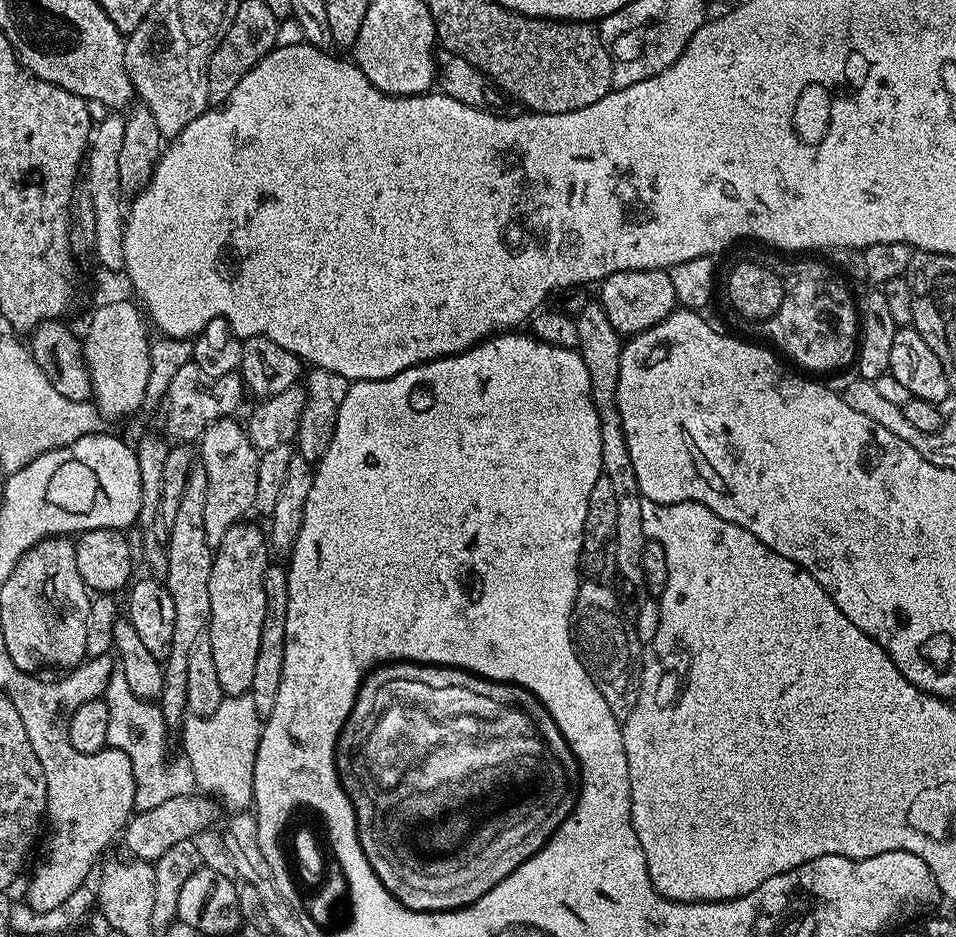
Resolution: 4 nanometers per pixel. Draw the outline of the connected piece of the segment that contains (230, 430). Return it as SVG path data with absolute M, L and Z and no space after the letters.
M225 418L222 420L214 420L206 425L204 433L200 435L198 441L198 460L204 465L206 470L206 482L208 489L206 490L206 534L208 535L208 543L215 546L222 542L222 538L226 534L226 530L230 530L230 526L241 523L245 519L244 516L249 511L253 511L256 502L256 491L258 490L258 462L260 461L260 452L252 444L248 437L248 429L243 423L240 424L236 418Z

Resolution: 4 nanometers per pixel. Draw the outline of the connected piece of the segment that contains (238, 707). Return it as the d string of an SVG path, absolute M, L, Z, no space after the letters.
M252 694L225 697L219 704L218 710L210 716L189 713L181 721L180 730L182 730L182 746L186 754L184 758L195 775L197 787L216 797L231 813L249 809L253 803L254 762L257 761L257 748L262 730L262 718L257 714Z

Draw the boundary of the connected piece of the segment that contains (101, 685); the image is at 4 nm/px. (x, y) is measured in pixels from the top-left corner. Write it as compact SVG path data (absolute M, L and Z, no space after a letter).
M107 655L107 656L94 656L94 657L85 659L83 664L77 664L75 668L65 671L63 675L61 675L61 676L64 676L61 678L61 680L40 680L44 678L37 678L35 675L29 674L27 672L12 672L12 676L8 676L7 691L10 693L12 697L14 706L22 714L22 726L26 726L26 735L28 735L30 738L30 746L34 746L34 754L38 758L38 762L42 762L42 770L46 774L46 798L48 799L48 811L46 813L46 828L47 828L47 831L48 831L48 828L50 831L52 831L52 837L50 837L48 840L48 853L45 854L44 861L42 861L41 864L38 865L37 868L33 870L32 881L30 881L28 884L28 896L26 896L26 903L30 905L30 907L32 907L35 912L49 912L50 910L54 910L54 906L62 906L62 902L66 902L66 898L70 898L70 894L74 894L74 890L78 890L79 888L85 887L85 885L89 883L88 875L91 874L92 867L94 867L96 864L96 859L98 859L99 856L102 855L103 852L107 850L108 843L110 843L111 840L115 838L115 836L117 839L117 837L119 837L121 833L123 833L125 824L127 824L128 821L131 820L134 815L134 809L136 807L136 798L138 795L138 785L137 785L136 779L134 778L134 770L130 766L130 758L126 758L126 754L122 754L122 750L118 750L117 748L110 748L107 746L104 747L103 750L101 750L100 752L95 752L94 754L82 754L78 750L74 750L74 746L70 746L70 738L68 737L68 716L66 714L70 714L74 710L78 710L78 706L82 706L82 702L90 702L91 700L95 700L97 698L103 697L104 691L106 690L106 686L110 682L110 678L112 677L113 671L114 671L113 657L111 655Z

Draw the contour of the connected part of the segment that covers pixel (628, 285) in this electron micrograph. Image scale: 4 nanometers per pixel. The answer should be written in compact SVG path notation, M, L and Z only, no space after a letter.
M643 268L610 274L605 280L599 281L599 288L600 305L606 310L606 318L610 318L610 326L614 326L614 330L618 330L622 338L631 338L658 326L658 322L665 320L678 308L674 282L670 282L667 271L662 268Z

